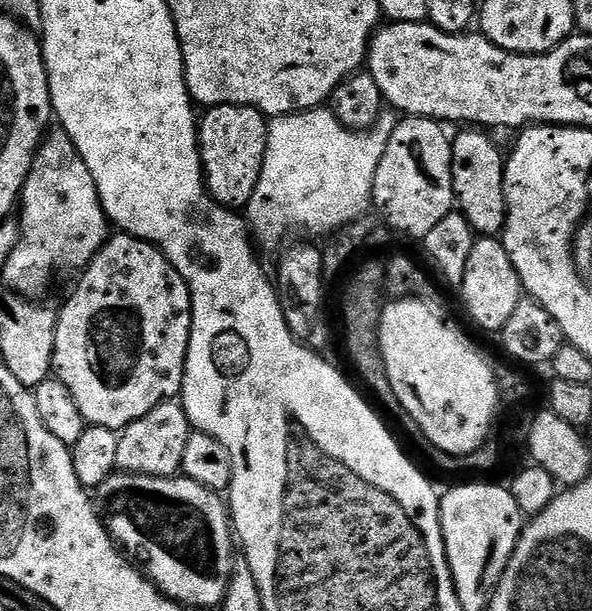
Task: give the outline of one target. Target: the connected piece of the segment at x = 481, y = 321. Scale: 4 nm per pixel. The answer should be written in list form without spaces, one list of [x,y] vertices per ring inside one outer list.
[[[479,236],[475,240],[472,255],[468,255],[468,267],[464,270],[460,292],[467,315],[480,328],[497,334],[508,323],[508,319],[512,319],[512,311],[516,311],[524,299],[524,290],[520,275],[498,237]]]

